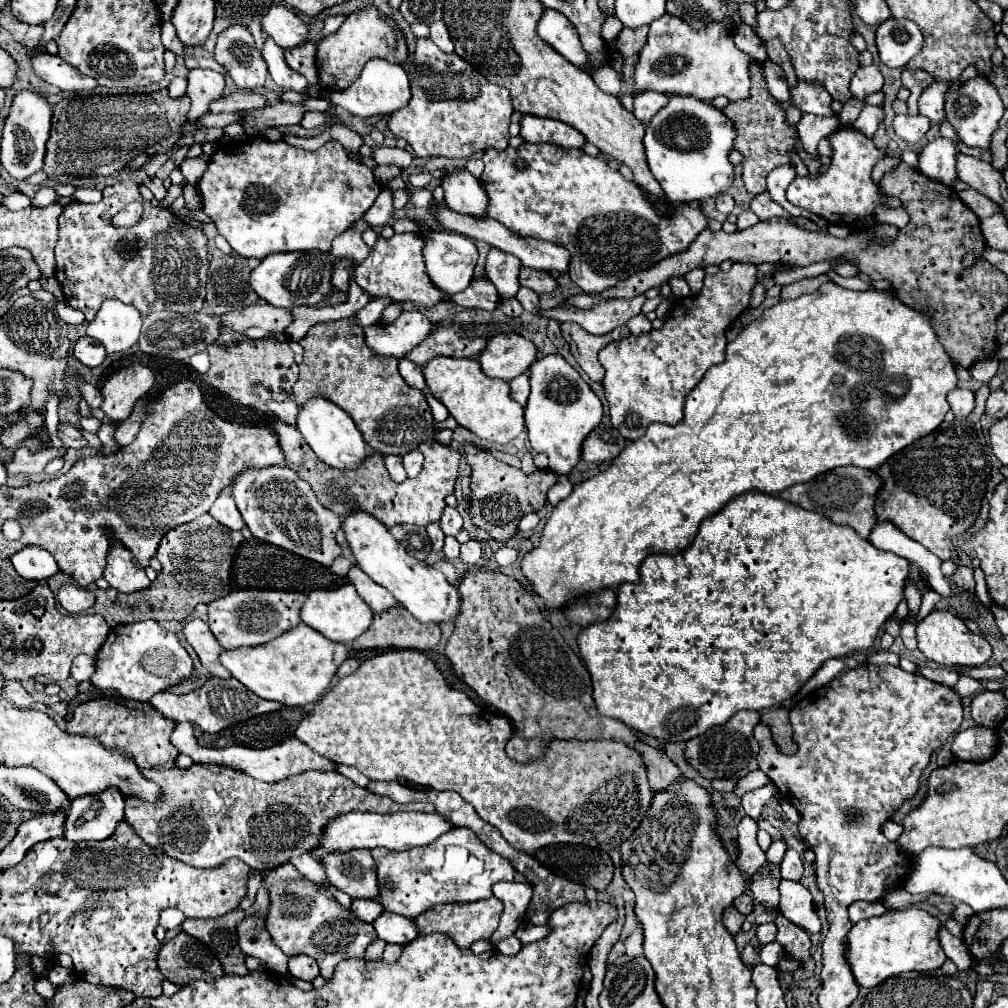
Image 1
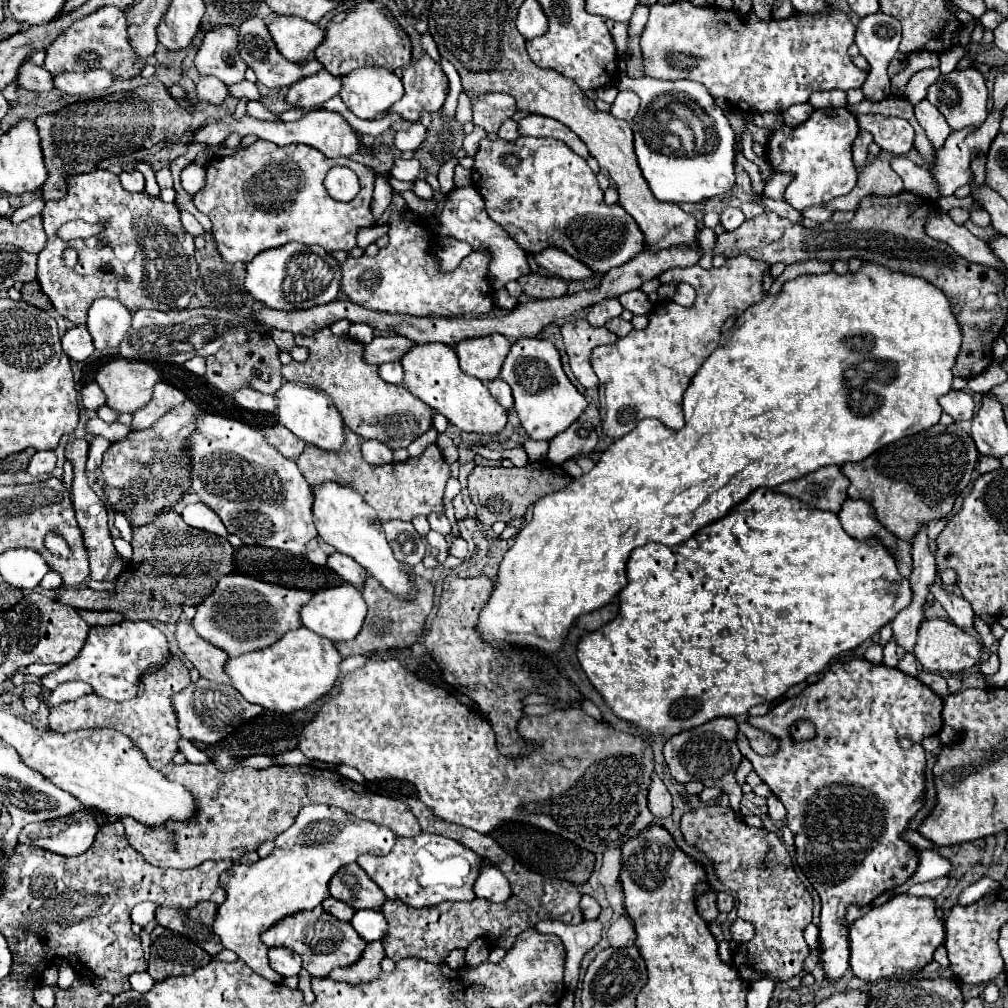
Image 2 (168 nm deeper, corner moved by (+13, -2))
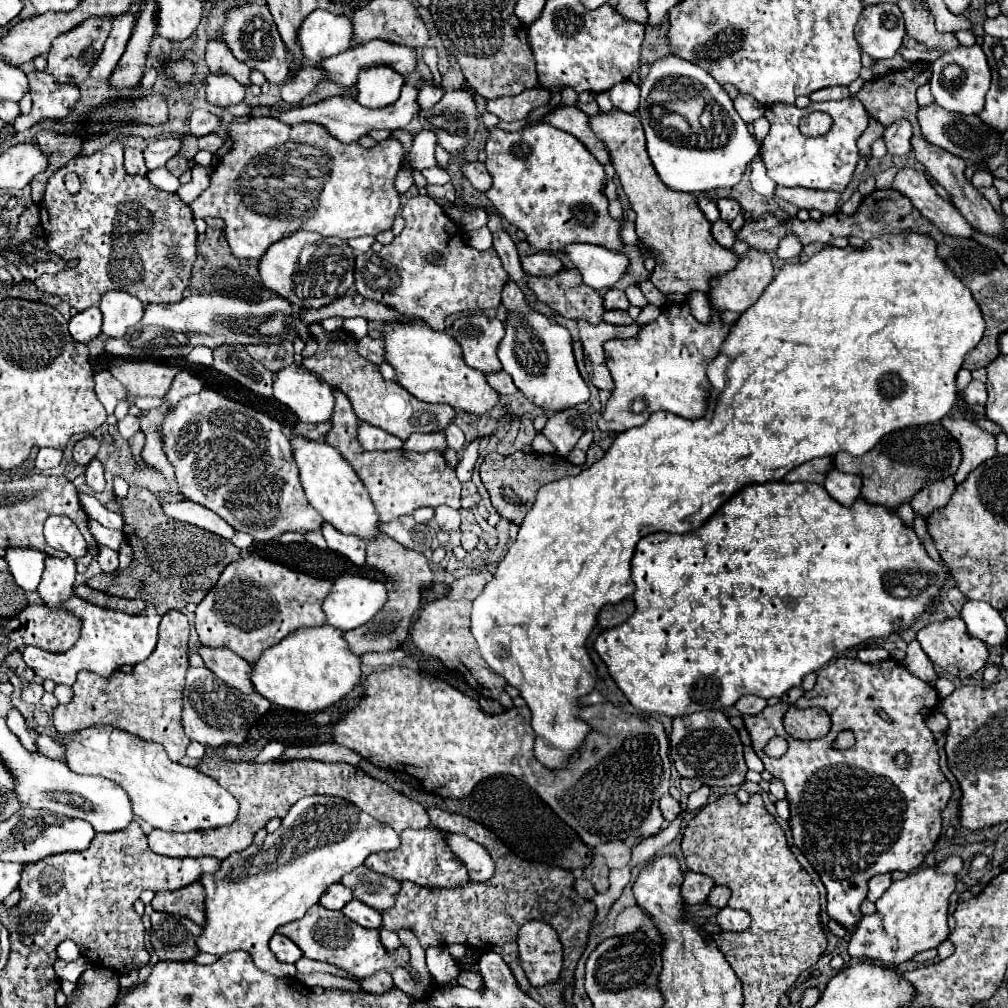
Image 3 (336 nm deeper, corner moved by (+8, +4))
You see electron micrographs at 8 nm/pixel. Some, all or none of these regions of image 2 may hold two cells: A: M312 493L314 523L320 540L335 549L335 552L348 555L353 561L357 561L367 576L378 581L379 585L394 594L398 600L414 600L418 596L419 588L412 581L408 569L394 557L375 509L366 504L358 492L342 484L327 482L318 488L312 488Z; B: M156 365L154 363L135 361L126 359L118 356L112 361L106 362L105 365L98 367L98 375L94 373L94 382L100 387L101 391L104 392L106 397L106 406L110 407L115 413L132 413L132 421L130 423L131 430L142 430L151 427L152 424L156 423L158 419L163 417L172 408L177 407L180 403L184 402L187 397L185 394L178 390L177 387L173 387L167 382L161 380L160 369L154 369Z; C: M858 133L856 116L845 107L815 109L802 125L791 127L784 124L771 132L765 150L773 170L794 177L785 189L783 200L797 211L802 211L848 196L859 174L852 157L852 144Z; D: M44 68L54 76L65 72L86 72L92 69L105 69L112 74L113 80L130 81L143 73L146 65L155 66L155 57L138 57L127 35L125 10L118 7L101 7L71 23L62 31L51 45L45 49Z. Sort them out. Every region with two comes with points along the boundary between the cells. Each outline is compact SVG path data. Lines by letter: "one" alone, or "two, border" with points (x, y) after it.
A: one
B: two, border (160, 379), (152, 387), (150, 400), (133, 414)
C: one
D: one

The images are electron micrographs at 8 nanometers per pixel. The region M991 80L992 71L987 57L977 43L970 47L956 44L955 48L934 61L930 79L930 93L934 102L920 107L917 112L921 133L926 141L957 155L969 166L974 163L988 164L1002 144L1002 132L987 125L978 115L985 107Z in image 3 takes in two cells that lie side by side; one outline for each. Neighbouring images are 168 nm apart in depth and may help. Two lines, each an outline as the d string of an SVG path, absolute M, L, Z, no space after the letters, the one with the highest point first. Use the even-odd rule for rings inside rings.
M975 43L970 47L956 44L945 55L932 63L930 93L934 103L960 115L977 115L983 111L986 95L991 86L992 71L983 49Z
M933 102L931 105L918 109L917 119L926 141L941 147L941 149L946 149L952 155L957 155L969 166L974 165L974 163L988 164L989 160L999 151L1000 144L1002 144L1002 132L987 125L978 114L960 115Z

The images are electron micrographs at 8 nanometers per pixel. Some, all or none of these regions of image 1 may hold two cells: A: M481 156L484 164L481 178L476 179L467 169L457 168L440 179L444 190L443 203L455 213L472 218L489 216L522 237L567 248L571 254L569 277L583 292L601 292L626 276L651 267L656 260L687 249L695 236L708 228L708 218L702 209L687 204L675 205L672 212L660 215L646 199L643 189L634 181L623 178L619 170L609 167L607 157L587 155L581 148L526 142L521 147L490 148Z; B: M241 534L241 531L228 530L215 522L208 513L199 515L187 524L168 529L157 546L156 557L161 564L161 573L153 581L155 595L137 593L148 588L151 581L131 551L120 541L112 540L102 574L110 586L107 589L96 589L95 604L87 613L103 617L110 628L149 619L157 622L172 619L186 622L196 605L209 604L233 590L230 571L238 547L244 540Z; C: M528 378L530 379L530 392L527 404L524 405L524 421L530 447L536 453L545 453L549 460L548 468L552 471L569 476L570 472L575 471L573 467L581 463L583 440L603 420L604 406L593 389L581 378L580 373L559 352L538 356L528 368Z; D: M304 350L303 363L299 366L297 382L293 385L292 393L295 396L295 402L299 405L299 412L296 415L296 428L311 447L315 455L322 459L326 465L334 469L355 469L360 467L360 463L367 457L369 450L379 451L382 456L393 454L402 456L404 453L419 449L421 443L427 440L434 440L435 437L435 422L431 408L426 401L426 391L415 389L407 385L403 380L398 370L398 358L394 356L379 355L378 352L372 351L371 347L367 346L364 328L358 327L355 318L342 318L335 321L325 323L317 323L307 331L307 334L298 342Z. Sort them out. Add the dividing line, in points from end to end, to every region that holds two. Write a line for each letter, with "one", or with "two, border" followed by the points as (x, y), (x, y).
A: two, border (479, 179), (488, 197), (488, 205), (486, 207), (488, 215)
B: two, border (110, 586), (121, 592), (137, 591)
C: one
D: two, border (299, 405), (312, 395), (318, 393), (325, 394), (350, 416), (369, 449)

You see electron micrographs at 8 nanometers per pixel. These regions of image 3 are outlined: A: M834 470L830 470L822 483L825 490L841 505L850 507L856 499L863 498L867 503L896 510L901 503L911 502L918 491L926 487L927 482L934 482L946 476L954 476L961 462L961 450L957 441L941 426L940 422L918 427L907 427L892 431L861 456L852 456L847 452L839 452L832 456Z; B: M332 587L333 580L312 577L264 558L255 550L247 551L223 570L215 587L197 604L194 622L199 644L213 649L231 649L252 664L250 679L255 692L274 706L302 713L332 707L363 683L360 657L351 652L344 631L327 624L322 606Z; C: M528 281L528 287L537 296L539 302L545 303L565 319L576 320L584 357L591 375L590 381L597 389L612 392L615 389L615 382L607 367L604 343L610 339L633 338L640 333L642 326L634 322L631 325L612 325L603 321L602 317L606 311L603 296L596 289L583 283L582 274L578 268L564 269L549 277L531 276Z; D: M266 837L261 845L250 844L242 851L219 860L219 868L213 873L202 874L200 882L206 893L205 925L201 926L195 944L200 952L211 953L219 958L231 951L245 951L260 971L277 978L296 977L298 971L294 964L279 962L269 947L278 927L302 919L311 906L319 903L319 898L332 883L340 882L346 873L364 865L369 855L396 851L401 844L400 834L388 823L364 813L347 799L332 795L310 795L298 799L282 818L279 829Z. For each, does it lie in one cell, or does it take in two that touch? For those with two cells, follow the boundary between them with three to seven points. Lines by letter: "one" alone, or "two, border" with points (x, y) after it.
A: two, border (834, 468), (851, 472), (858, 476), (861, 481), (860, 497)
B: two, border (326, 624), (303, 627), (291, 632), (267, 648), (252, 664)
C: two, border (576, 320), (583, 318), (593, 324), (601, 320)
D: one

